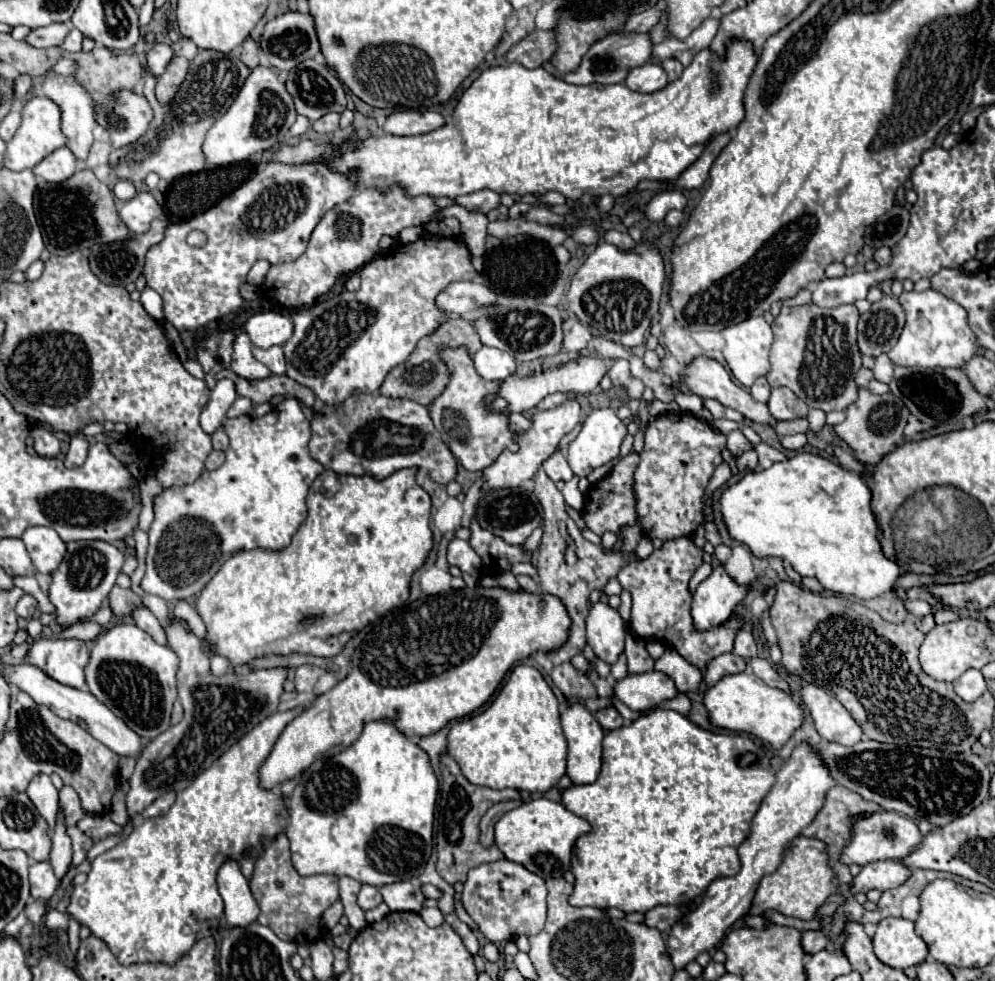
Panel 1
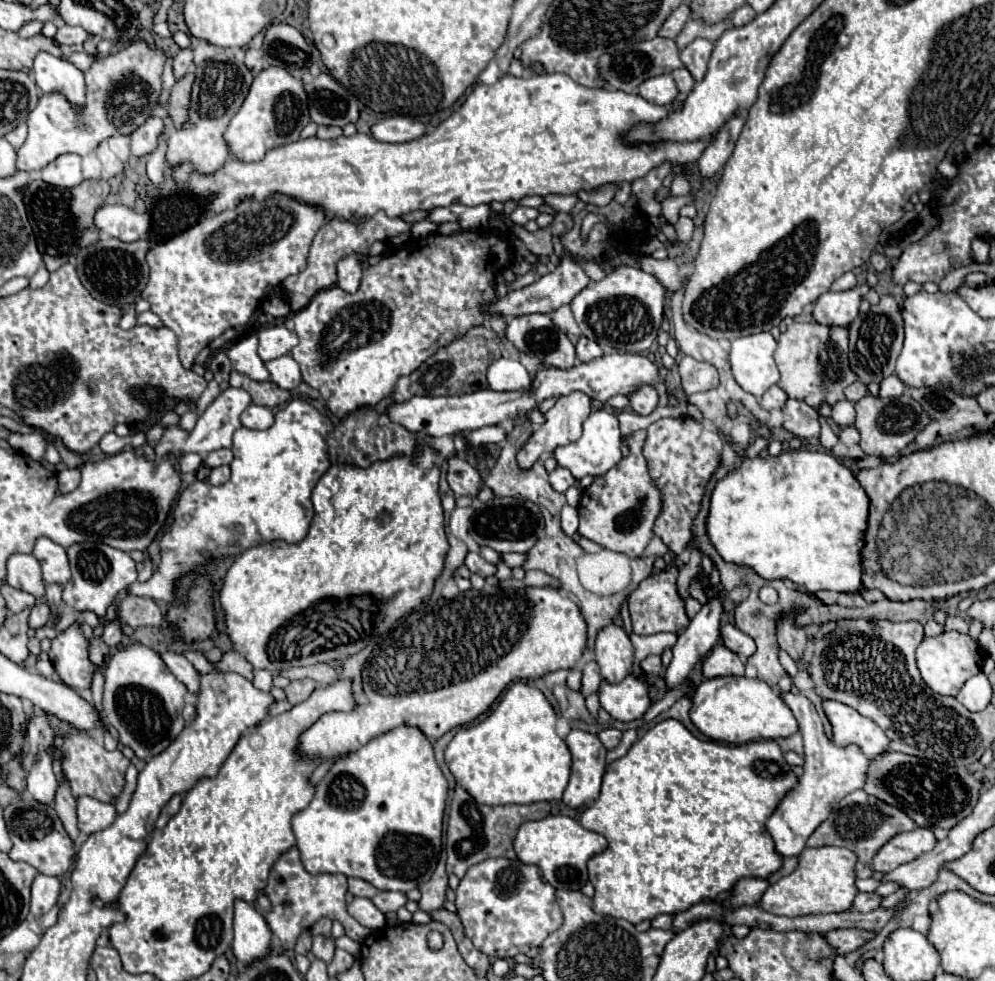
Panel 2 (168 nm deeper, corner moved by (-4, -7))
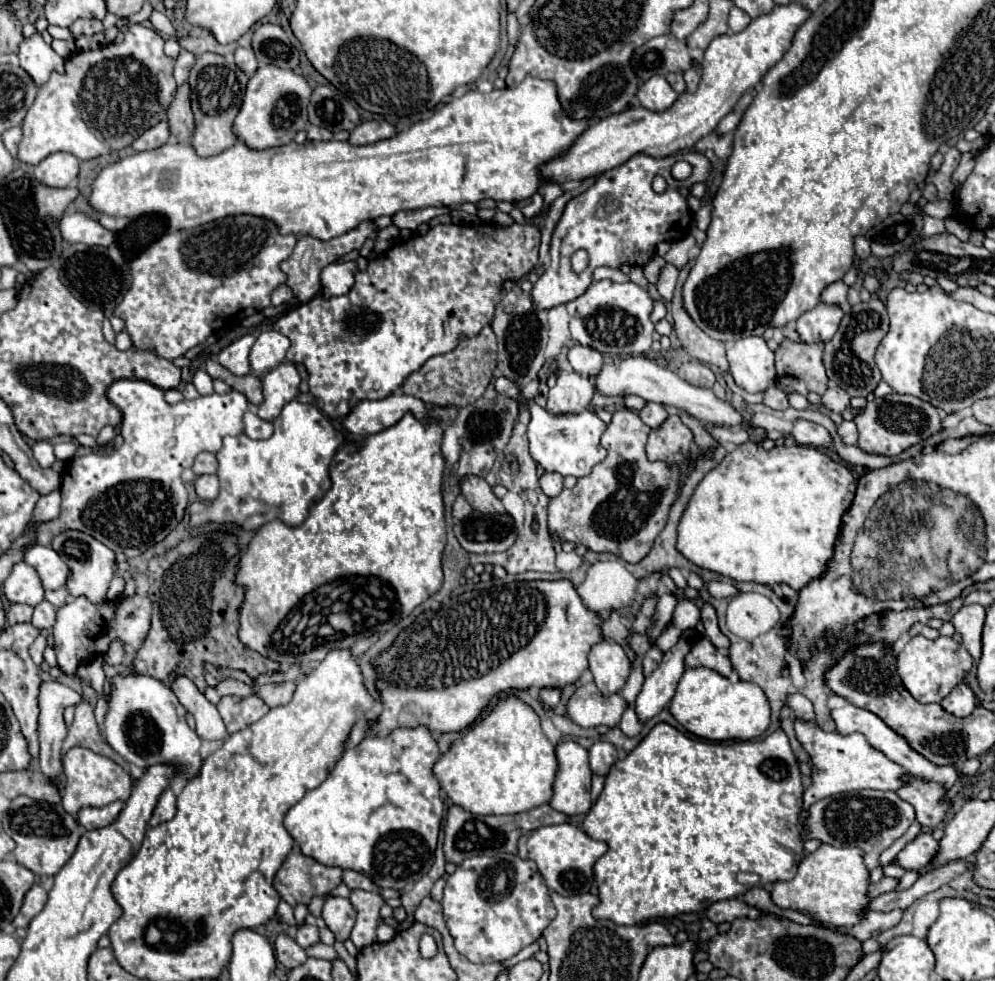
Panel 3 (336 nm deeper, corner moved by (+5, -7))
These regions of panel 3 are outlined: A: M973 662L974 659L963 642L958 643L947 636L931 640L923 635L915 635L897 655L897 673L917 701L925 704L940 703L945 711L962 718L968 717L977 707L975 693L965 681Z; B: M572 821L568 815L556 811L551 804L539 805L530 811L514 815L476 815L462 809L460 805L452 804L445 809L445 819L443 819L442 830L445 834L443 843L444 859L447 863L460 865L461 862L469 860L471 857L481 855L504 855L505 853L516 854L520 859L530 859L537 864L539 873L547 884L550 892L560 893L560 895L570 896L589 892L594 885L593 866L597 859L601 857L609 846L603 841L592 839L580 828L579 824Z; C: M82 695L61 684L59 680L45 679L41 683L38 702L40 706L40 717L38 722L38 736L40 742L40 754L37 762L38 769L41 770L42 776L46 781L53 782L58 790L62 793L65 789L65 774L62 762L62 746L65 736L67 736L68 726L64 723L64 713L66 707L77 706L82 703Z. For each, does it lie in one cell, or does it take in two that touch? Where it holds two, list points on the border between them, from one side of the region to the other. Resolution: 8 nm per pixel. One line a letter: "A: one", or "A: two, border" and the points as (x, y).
A: two, border (964, 680), (961, 680), (940, 702)
B: two, border (571, 821), (541, 825), (527, 830), (517, 840), (517, 853)
C: one

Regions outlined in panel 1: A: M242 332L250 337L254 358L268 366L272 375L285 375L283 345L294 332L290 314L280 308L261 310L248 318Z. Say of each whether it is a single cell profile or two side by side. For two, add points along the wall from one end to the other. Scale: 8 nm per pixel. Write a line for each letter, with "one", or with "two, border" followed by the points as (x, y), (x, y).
A: two, border (282, 345), (277, 344), (265, 348), (253, 347)

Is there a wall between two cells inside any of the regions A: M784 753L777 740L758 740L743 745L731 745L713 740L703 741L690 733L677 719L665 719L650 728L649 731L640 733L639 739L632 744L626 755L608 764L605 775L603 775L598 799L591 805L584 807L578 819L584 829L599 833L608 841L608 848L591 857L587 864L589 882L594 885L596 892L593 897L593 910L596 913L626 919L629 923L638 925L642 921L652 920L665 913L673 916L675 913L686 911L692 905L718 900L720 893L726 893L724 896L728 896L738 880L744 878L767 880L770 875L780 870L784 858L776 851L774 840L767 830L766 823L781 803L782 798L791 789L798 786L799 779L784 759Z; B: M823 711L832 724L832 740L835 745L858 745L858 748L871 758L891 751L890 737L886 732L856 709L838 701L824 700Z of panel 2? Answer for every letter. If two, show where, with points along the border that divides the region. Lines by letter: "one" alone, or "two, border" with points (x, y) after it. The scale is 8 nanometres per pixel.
A: one
B: one

